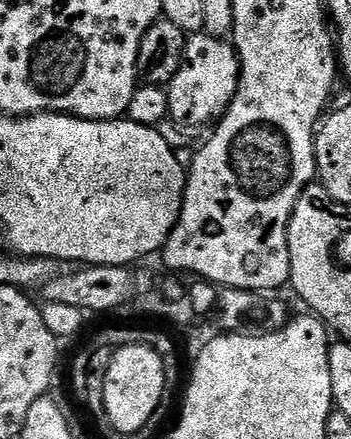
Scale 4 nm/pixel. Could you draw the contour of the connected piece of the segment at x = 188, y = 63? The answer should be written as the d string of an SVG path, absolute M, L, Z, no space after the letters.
M201 32L187 35L187 40L180 70L166 87L168 118L180 126L204 126L227 114L240 84L240 58L236 55L235 45L223 38Z

